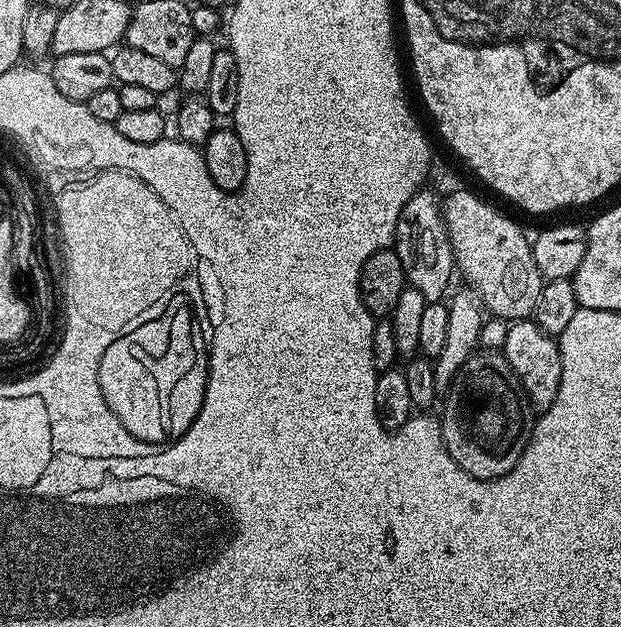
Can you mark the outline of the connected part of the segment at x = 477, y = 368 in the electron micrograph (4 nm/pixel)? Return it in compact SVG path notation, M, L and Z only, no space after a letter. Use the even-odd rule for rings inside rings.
M479 350L470 356L445 396L446 405L440 411L442 437L456 466L481 480L508 474L520 462L534 433L536 409L501 351Z

